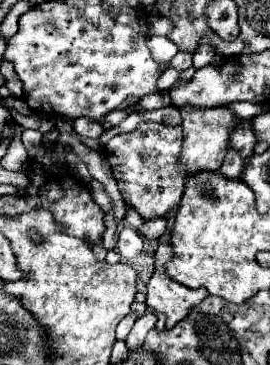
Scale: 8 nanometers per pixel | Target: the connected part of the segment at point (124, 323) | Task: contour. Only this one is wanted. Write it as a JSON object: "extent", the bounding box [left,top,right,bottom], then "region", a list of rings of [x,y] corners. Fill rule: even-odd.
{"extent":[116,311,137,340],"region":[[[131,311],[128,315],[126,315],[118,324],[116,328],[116,339],[117,340],[125,340],[127,335],[129,334],[134,322],[137,319],[137,315]]]}

